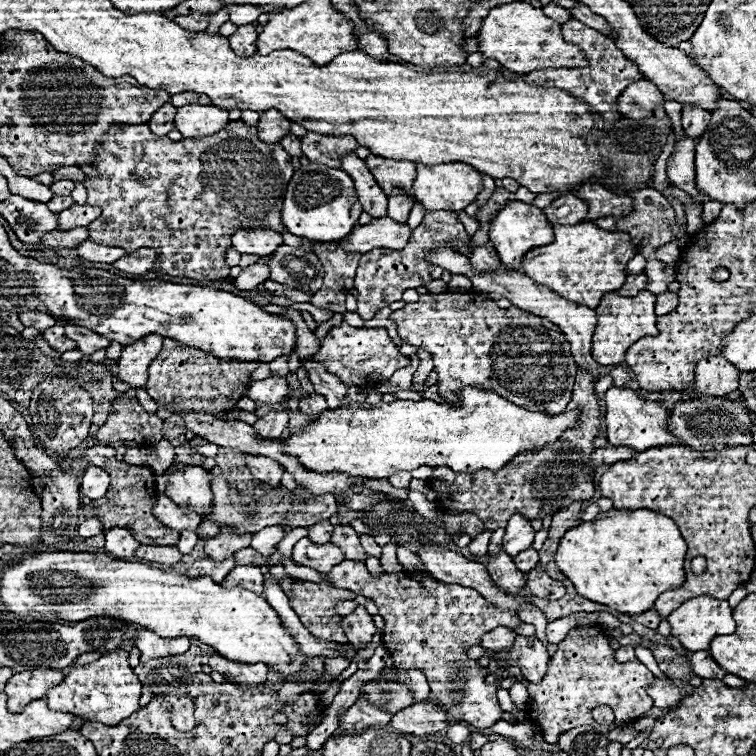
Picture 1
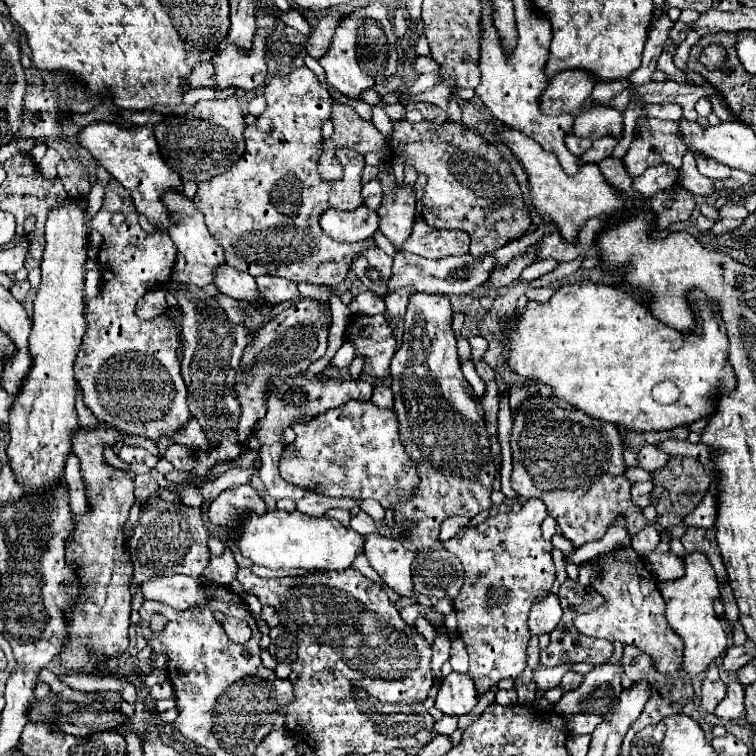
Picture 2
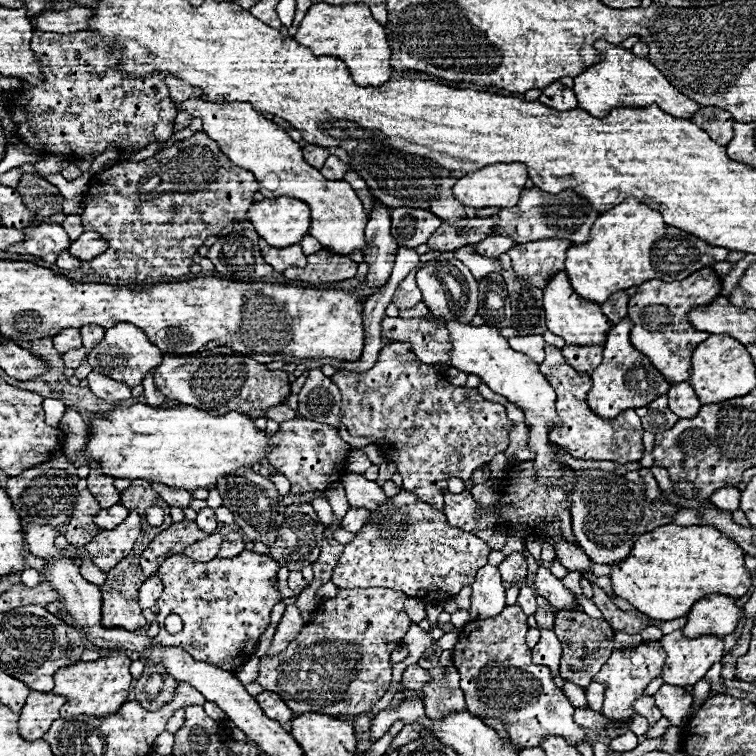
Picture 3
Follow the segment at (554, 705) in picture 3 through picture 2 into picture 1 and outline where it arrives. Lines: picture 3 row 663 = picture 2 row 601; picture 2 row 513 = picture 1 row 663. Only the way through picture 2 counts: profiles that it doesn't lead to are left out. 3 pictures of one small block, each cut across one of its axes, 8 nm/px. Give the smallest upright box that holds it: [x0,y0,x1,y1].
[500,636,548,682]

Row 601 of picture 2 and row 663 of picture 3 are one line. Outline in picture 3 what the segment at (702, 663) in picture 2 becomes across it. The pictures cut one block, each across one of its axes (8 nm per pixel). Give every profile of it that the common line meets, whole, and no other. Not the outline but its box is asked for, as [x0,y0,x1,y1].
[658,630,724,686]

